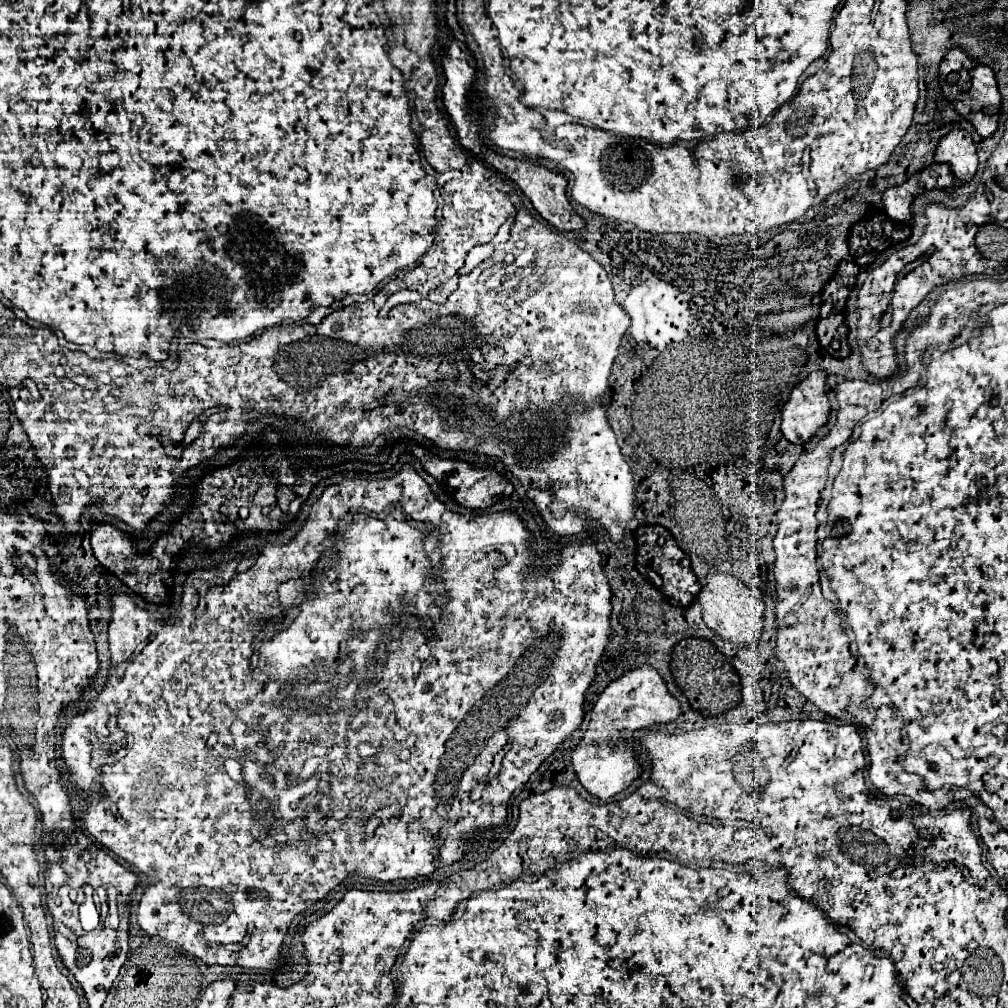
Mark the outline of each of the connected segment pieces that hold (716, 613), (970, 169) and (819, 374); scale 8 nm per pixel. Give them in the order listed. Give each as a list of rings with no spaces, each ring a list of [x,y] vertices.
[[[710,574],[706,586],[698,594],[698,604],[704,610],[704,622],[720,638],[736,644],[738,648],[752,648],[760,642],[764,626],[764,598],[760,590],[748,588],[744,582],[730,574]]]
[[[954,130],[948,136],[944,136],[938,142],[934,160],[940,164],[942,162],[950,164],[954,170],[954,176],[964,184],[970,182],[978,170],[976,146],[966,130]]]
[[[816,370],[804,382],[800,382],[784,410],[782,410],[782,434],[792,444],[808,442],[830,418],[830,402],[826,394],[826,372]]]

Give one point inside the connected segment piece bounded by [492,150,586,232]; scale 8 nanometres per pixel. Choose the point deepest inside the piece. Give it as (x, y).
(546, 190)

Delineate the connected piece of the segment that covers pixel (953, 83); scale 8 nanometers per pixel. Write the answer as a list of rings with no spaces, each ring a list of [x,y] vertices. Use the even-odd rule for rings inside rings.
[[[952,48],[948,50],[948,54],[944,56],[940,64],[940,84],[942,84],[946,100],[954,106],[954,110],[958,110],[966,120],[974,124],[976,132],[982,138],[988,138],[998,130],[998,114],[1000,114],[1002,96],[1000,96],[992,68],[976,64],[960,48]]]

